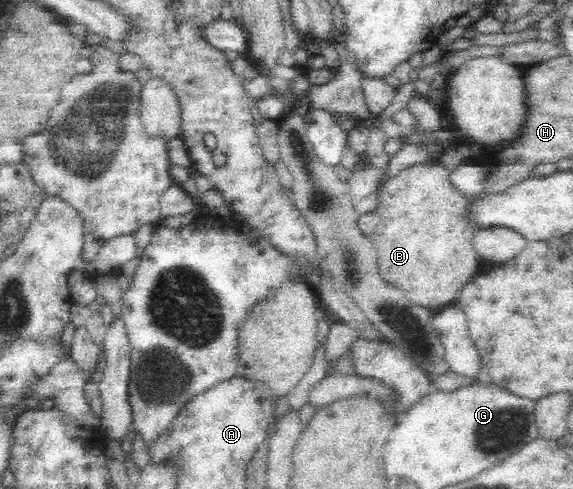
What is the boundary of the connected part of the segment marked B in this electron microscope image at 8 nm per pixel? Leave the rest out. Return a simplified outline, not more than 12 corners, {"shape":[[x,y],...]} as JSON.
{"shape":[[439,162],[378,192],[381,278],[440,310],[479,271]]}

